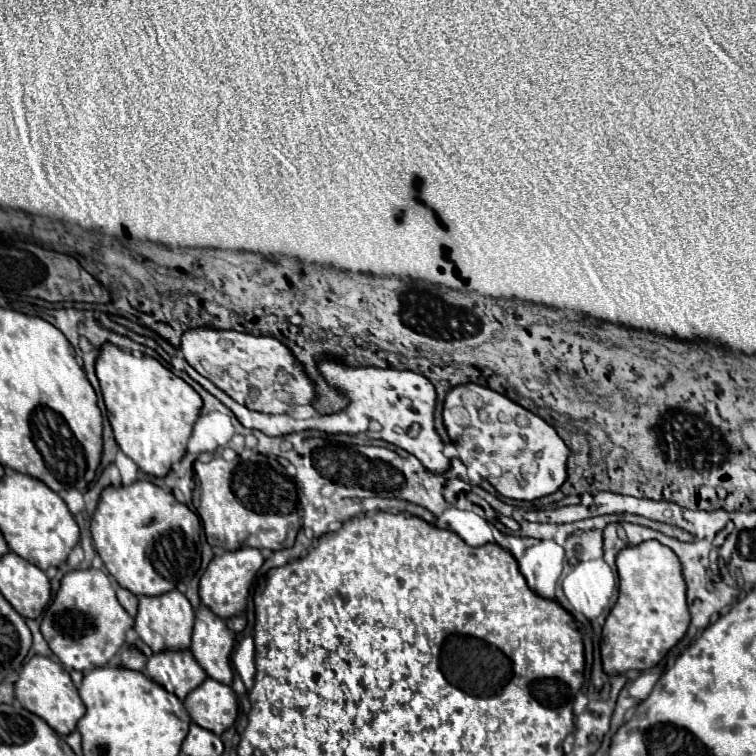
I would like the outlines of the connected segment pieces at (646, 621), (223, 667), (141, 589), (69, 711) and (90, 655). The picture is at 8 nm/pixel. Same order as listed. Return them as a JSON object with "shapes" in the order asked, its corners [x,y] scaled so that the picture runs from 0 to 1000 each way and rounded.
{"shapes":[[[[870,714],[828,722],[815,733],[817,794],[796,831],[796,878],[807,892],[857,886],[907,839],[913,810],[907,799],[907,770],[897,735]]],[[[265,802],[259,807],[259,823],[254,836],[254,865],[272,892],[294,905],[307,905],[304,865],[310,857],[310,836],[302,833],[299,823],[278,804]]],[[[180,635],[172,643],[140,643],[122,680],[119,701],[124,712],[124,725],[132,733],[143,757],[153,765],[153,770],[161,778],[177,783],[180,788],[188,788],[188,786],[209,788],[222,780],[230,780],[238,770],[249,772],[259,759],[259,754],[265,751],[262,683],[246,667],[235,664],[228,651],[220,651],[196,635]]],[[[45,868],[32,878],[24,899],[19,902],[19,915],[34,939],[40,939],[42,944],[61,952],[82,974],[90,974],[114,942],[114,937],[103,921],[103,913],[95,905],[93,892],[82,884],[82,878],[71,876],[63,868]]],[[[127,751],[95,754],[85,759],[79,780],[56,812],[53,836],[66,860],[87,884],[116,889],[140,881],[167,852],[167,836],[177,828],[177,817],[153,794],[146,765]]]]}

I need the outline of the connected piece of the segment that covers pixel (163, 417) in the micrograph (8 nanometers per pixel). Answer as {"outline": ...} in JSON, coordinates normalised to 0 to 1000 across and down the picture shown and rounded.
{"outline":[[[146,452],[135,455],[135,460],[132,460],[132,468],[130,468],[130,474],[127,474],[127,497],[130,497],[130,503],[132,503],[132,516],[135,516],[138,534],[140,534],[140,540],[143,540],[143,556],[146,556],[146,561],[148,561],[153,585],[156,585],[156,590],[161,593],[161,598],[164,598],[169,606],[175,606],[175,608],[180,611],[180,616],[183,616],[188,624],[201,627],[201,630],[220,630],[222,622],[228,619],[228,614],[230,614],[230,611],[238,611],[241,603],[246,601],[246,585],[249,585],[249,579],[251,579],[251,566],[257,566],[257,556],[262,553],[265,540],[267,540],[267,526],[262,524],[262,519],[259,519],[254,511],[249,511],[238,497],[228,495],[220,484],[214,484],[206,474],[201,474],[201,471],[185,471],[185,474],[180,474],[177,468],[161,463],[161,460],[156,460],[156,458],[146,455]]]}

